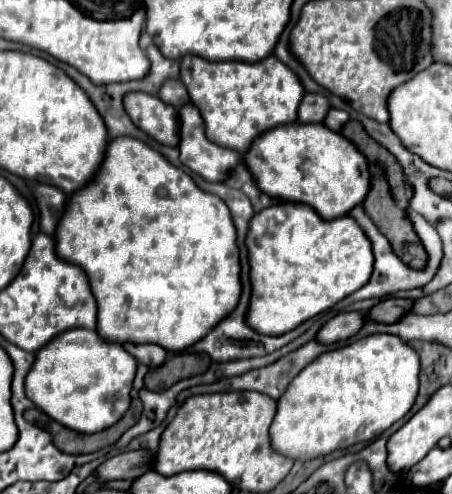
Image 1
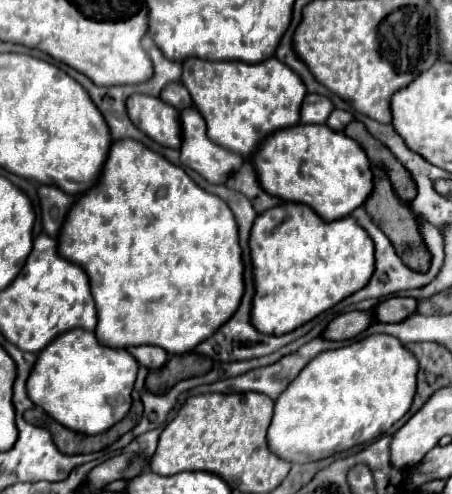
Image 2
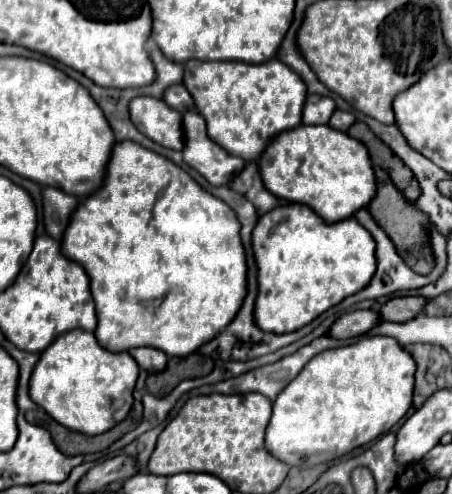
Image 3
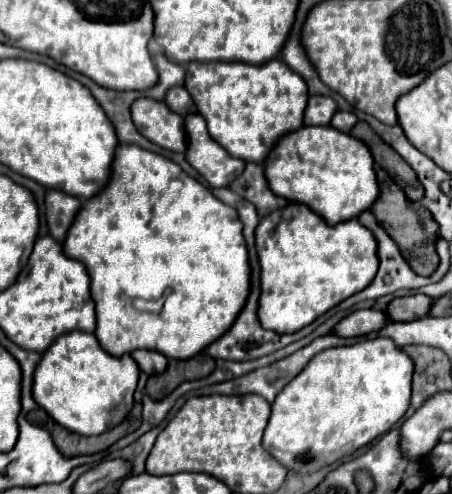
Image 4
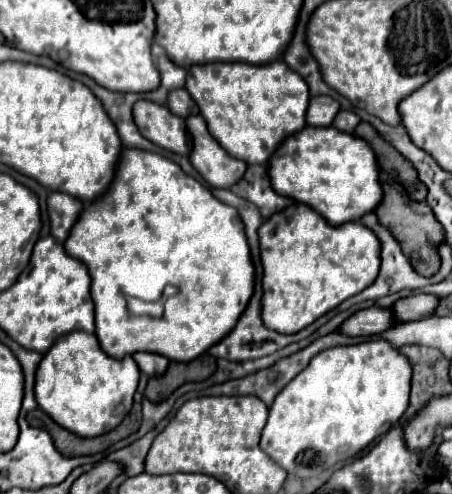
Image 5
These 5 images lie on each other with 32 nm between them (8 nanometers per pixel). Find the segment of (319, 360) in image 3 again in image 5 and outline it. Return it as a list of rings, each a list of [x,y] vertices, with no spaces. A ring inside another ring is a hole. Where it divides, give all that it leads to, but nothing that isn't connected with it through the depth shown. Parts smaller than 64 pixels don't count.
[[[386,340],[362,342],[356,346],[336,346],[312,358],[308,368],[300,372],[272,402],[268,422],[262,430],[260,448],[288,474],[296,478],[312,478],[330,470],[334,464],[356,456],[372,440],[386,434],[392,424],[408,408],[412,368]]]

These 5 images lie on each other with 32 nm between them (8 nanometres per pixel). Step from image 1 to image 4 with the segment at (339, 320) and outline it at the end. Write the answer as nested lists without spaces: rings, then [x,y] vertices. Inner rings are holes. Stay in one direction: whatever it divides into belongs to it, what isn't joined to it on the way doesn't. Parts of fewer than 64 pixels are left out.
[[[356,310],[350,316],[346,316],[334,332],[344,338],[354,338],[354,336],[366,336],[370,332],[378,332],[388,324],[388,316],[382,310]]]

